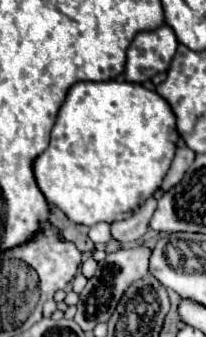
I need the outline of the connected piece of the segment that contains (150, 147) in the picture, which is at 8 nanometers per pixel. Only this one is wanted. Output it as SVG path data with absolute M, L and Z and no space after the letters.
M127 80L77 82L67 90L57 112L47 150L33 160L33 176L47 202L57 206L75 224L93 226L97 222L125 220L161 186L175 156L177 138L175 114L157 92Z

